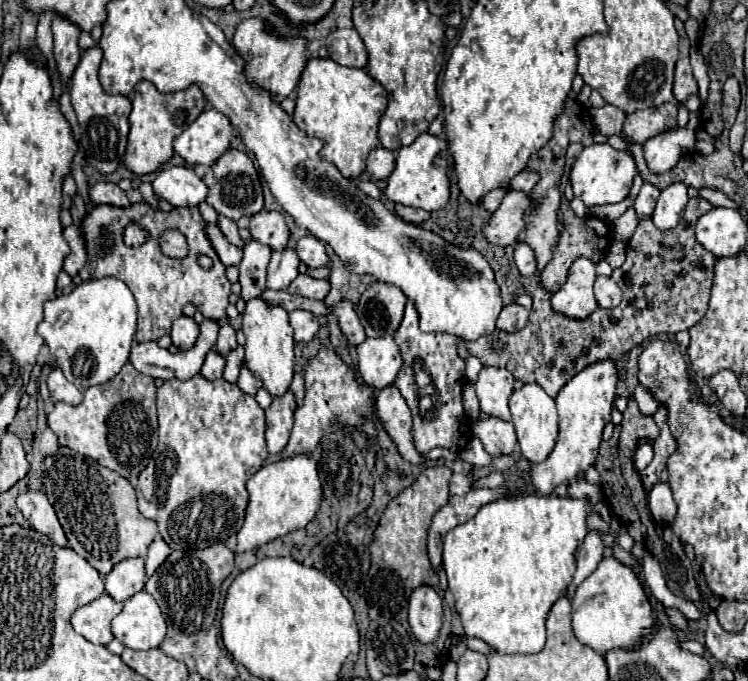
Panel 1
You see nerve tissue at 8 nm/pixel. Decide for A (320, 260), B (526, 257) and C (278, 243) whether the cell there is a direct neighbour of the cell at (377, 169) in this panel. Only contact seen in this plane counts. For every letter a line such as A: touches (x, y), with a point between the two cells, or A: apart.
A: apart
B: apart
C: apart

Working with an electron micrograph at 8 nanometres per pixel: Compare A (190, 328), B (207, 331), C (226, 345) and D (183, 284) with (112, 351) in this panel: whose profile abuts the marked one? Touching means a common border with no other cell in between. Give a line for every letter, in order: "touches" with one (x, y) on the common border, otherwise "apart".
A: apart
B: touches (130, 350)
C: apart
D: touches (129, 291)

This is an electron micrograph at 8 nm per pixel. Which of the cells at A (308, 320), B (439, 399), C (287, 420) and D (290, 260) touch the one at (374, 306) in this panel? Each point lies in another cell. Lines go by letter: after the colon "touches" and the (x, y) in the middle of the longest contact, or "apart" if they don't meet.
A: apart
B: touches (402, 317)
C: apart
D: apart

